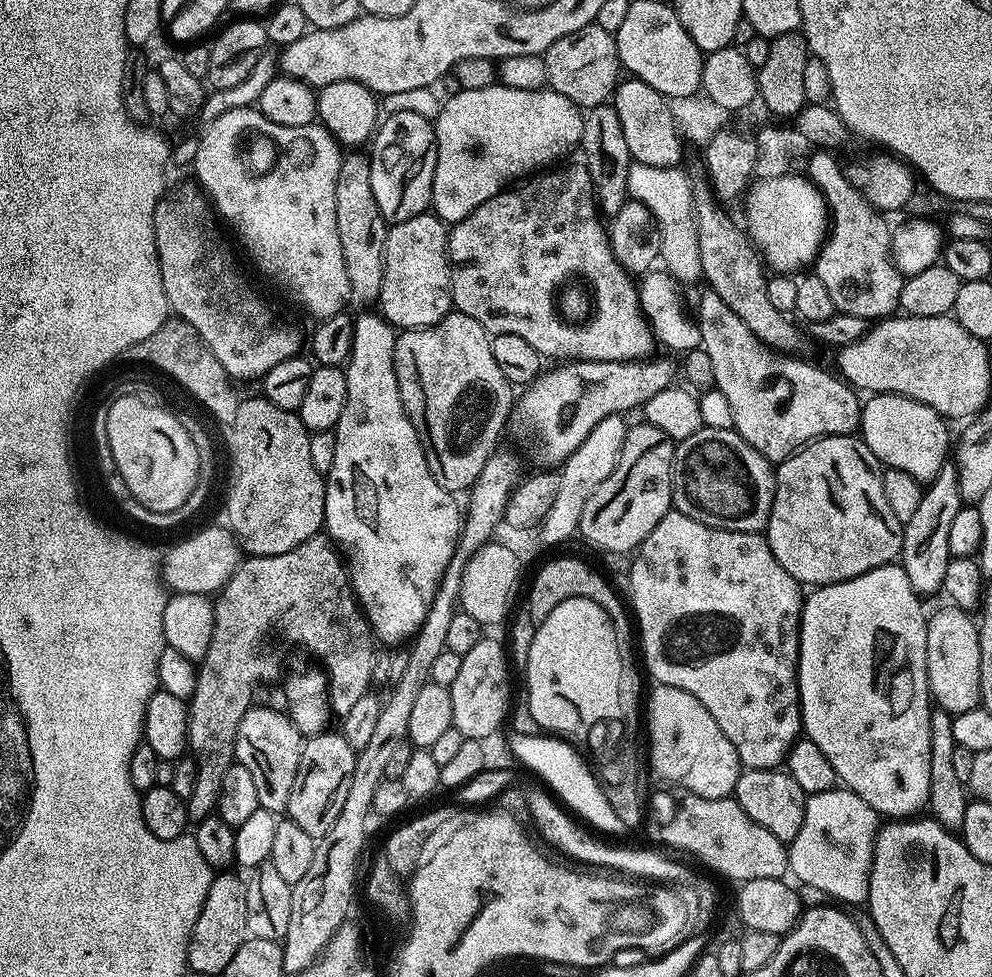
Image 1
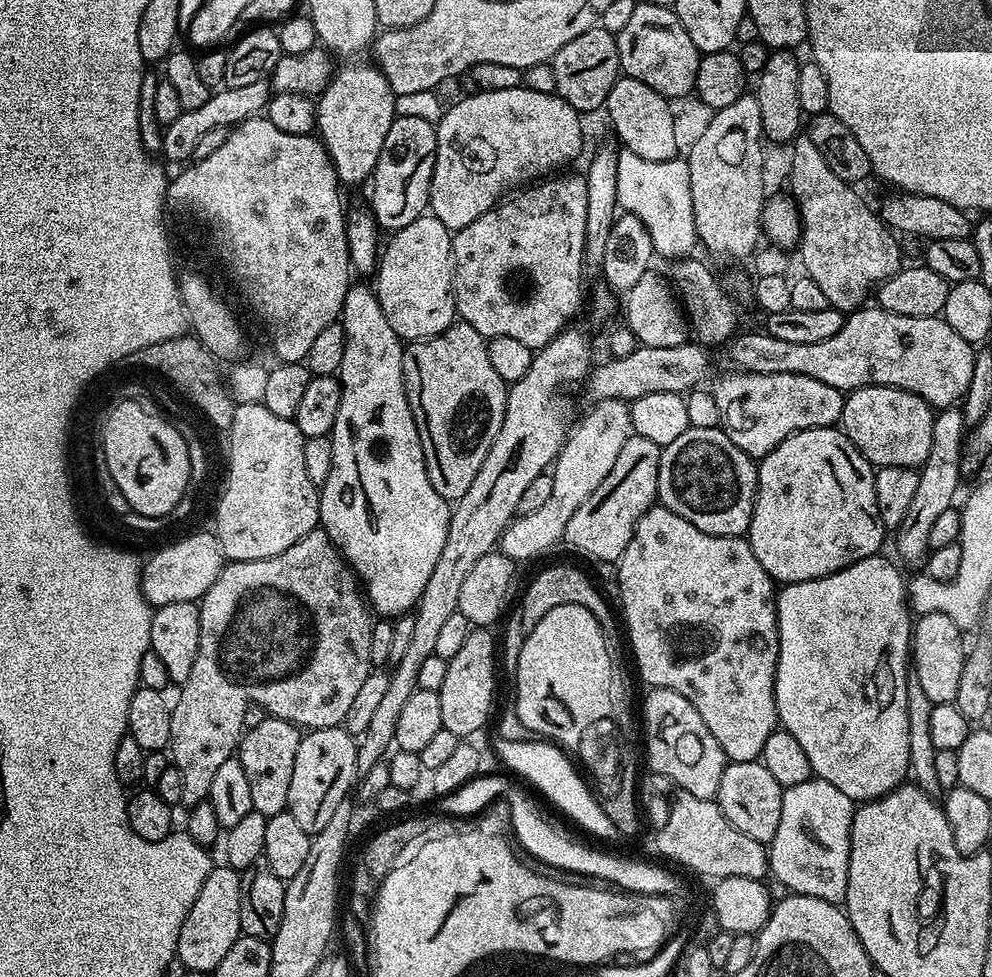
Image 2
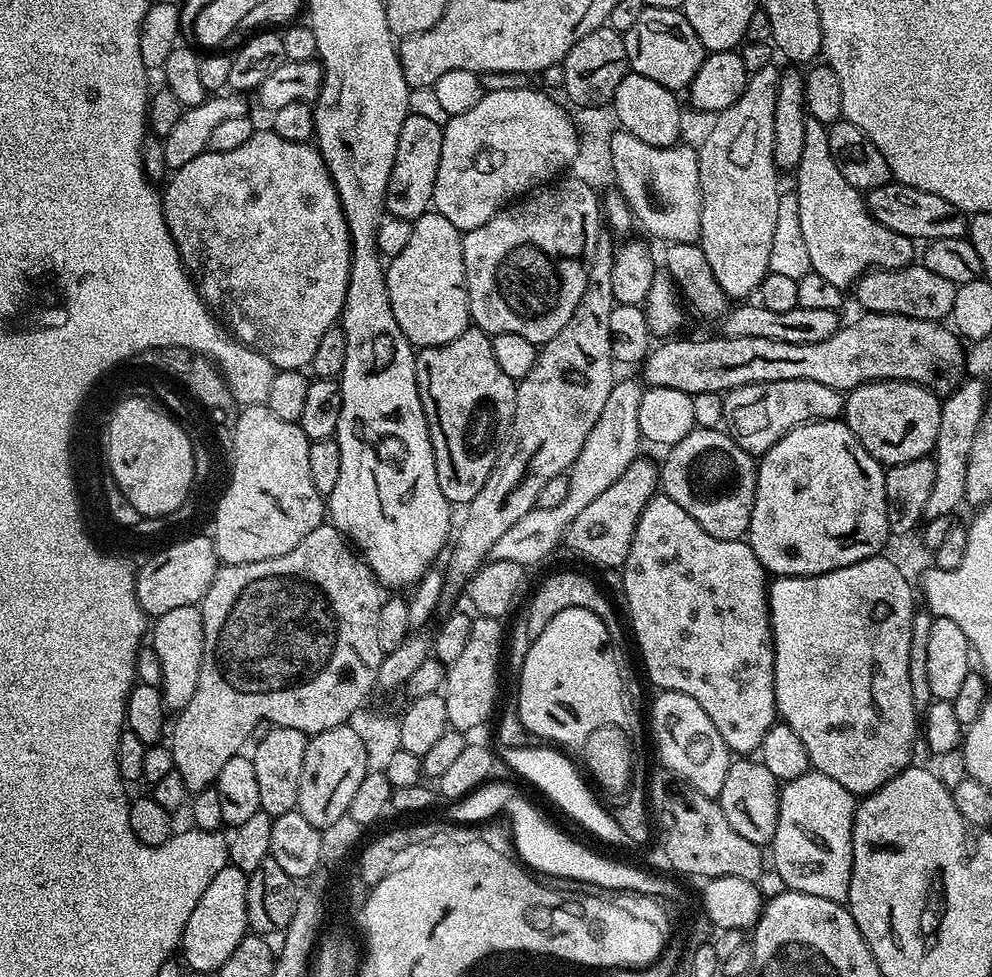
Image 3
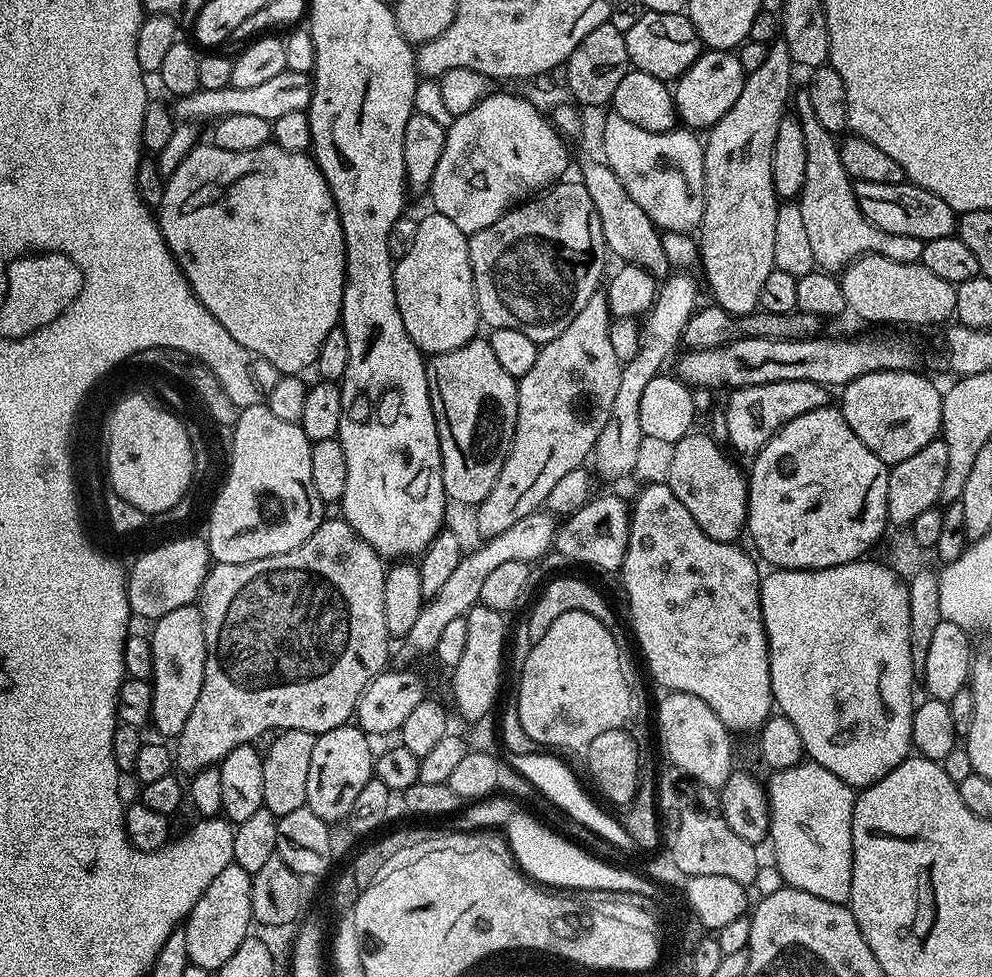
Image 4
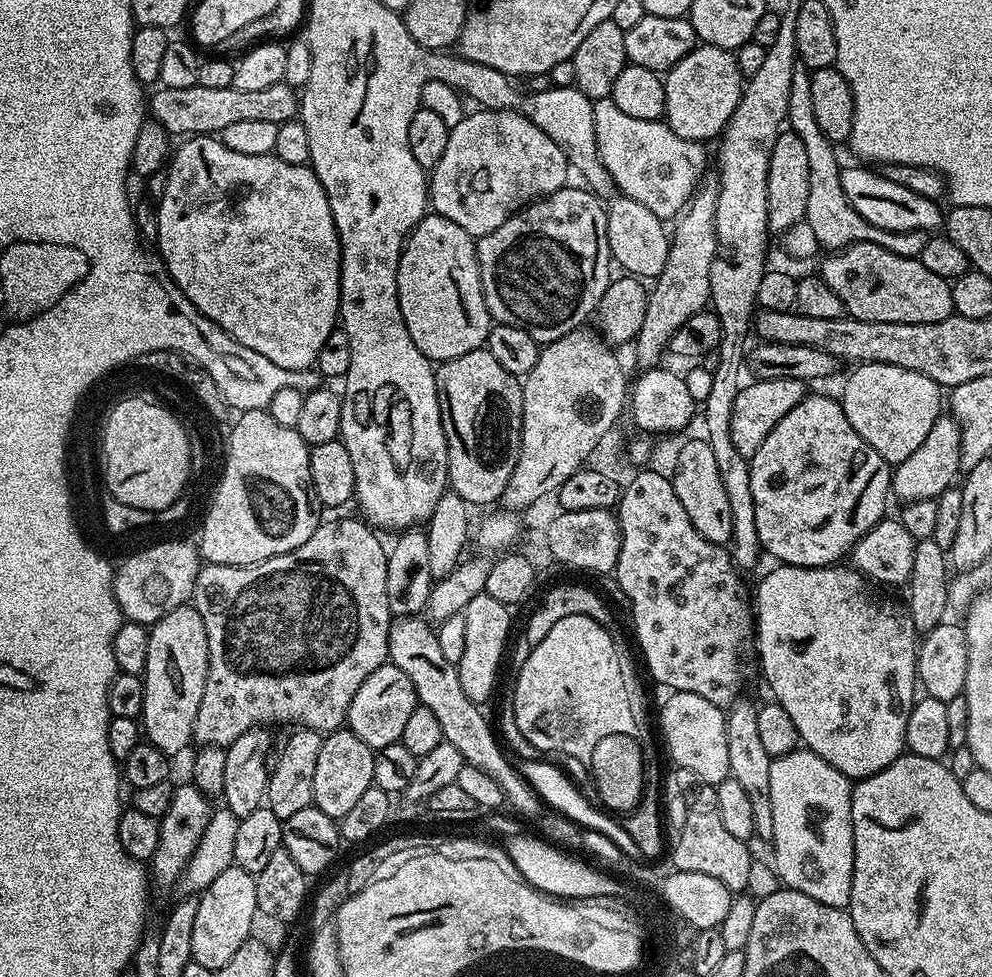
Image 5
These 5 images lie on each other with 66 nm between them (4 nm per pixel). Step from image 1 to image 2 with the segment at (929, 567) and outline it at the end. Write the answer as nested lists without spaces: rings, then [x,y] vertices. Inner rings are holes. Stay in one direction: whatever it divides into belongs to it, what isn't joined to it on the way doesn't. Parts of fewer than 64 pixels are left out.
[[[953,406],[935,413],[932,421],[930,454],[919,469],[918,494],[914,496],[914,502],[910,504],[910,510],[898,529],[900,556],[908,564],[916,564],[920,559],[921,563],[929,555],[928,544],[933,543],[934,522],[938,522],[938,518],[953,507],[952,499],[955,498],[962,480],[961,457],[965,453],[965,435],[966,421],[959,407]]]

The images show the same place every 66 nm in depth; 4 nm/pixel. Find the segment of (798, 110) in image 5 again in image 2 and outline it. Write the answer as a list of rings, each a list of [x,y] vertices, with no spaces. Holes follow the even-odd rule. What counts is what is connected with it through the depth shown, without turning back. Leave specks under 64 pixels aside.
[[[801,134],[796,137],[792,148],[792,192],[796,206],[800,210],[802,231],[798,241],[798,253],[804,263],[803,271],[826,293],[829,305],[839,312],[851,314],[857,308],[865,307],[864,300],[873,295],[874,289],[884,280],[889,280],[895,272],[900,271],[900,244],[891,228],[864,205],[857,189],[843,180],[822,158],[822,150],[818,148],[811,135]]]

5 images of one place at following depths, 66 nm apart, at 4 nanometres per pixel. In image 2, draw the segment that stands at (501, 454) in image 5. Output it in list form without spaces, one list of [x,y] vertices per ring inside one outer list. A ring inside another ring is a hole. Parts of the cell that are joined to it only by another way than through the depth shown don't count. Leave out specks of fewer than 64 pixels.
[[[457,322],[429,340],[411,341],[404,350],[404,385],[422,438],[430,482],[444,500],[458,501],[474,486],[474,478],[478,478],[478,470],[482,470],[482,462],[486,462],[486,454],[490,454],[490,446],[504,425],[509,385],[490,362],[488,340],[474,326]]]

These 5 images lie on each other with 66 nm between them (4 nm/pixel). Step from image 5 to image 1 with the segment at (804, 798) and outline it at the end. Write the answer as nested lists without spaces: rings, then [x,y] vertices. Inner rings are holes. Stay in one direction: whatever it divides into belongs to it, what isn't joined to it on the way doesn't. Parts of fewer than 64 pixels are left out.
[[[837,786],[825,792],[811,793],[805,799],[803,816],[796,836],[787,845],[788,872],[797,876],[797,881],[806,886],[818,886],[828,898],[842,900],[846,904],[863,905],[868,899],[868,870],[872,866],[872,845],[876,825],[872,807],[849,788]]]

